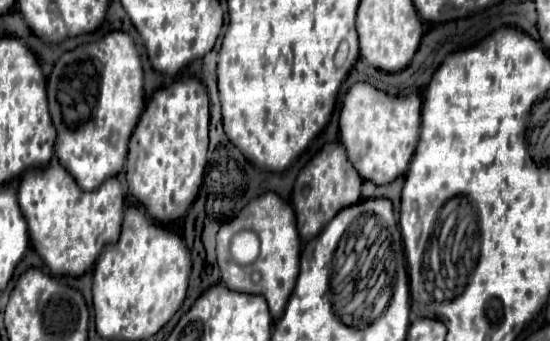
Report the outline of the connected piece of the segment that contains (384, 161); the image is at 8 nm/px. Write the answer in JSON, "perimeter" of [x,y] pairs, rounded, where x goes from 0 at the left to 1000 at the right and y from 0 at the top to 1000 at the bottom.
{"perimeter":[[[647,240],[625,282],[618,323],[618,411],[636,481],[680,540],[705,540],[738,510],[764,393],[767,293],[760,276],[709,282],[669,240]]]}

